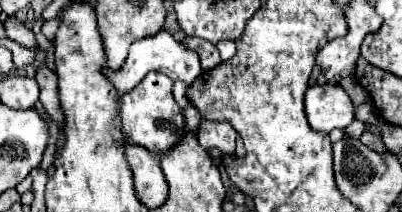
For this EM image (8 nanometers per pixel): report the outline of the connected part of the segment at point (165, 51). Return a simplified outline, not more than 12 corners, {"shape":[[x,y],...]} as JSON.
{"shape":[[162,28],[130,46],[120,70],[104,68],[120,94],[152,70],[184,84],[202,72],[198,54]]}

